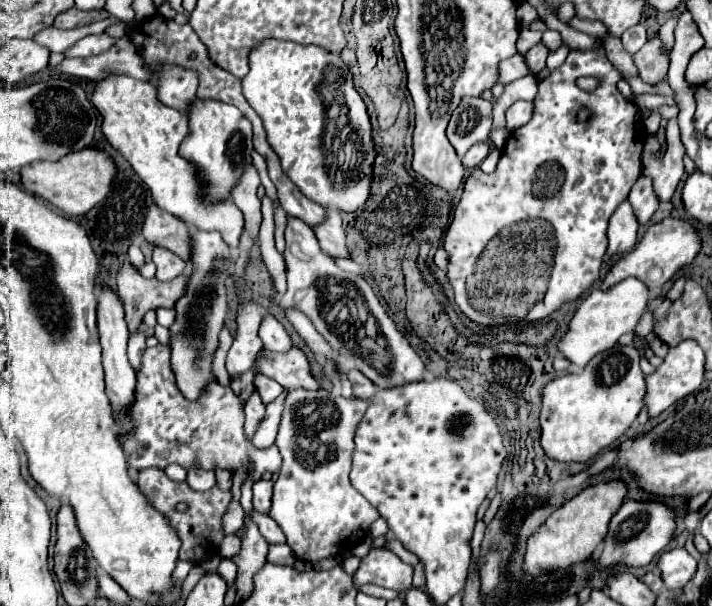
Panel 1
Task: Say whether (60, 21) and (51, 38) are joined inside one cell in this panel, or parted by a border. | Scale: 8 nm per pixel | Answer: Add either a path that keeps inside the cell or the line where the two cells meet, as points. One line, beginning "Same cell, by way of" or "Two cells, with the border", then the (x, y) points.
Two cells, with the border (52, 26), (59, 29), (69, 30), (74, 29), (75, 27), (90, 25), (91, 23), (102, 21), (103, 19), (108, 19), (110, 15)

